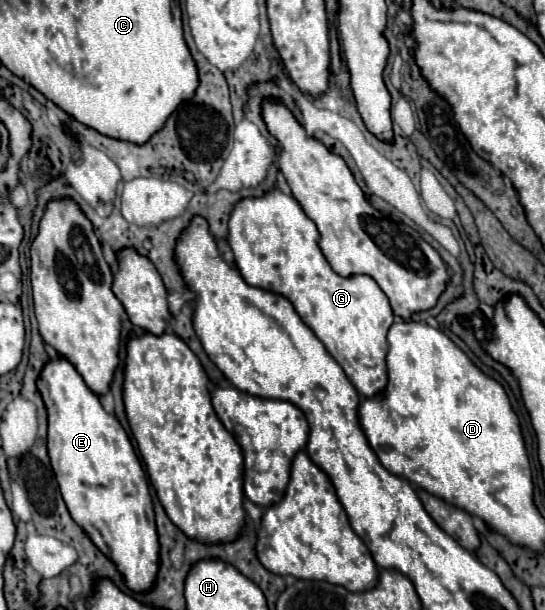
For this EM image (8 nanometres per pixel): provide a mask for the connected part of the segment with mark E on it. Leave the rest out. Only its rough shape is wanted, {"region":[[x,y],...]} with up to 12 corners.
{"region":[[68,358],[36,386],[74,522],[128,588],[156,578],[146,474]]}

